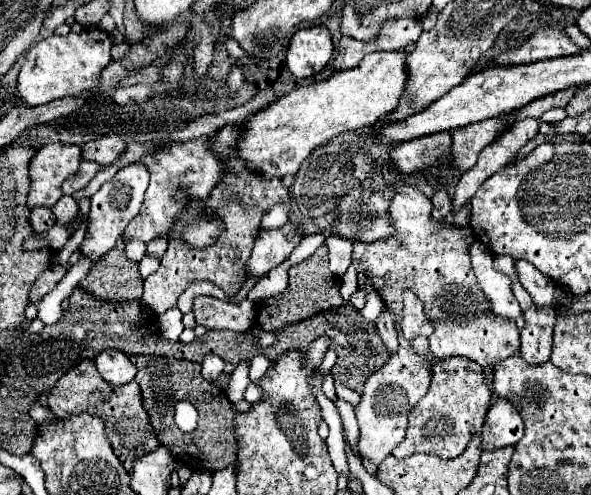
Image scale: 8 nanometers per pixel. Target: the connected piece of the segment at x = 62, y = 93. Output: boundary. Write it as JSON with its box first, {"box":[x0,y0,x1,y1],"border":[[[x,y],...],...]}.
{"box":[17,28,113,106],"border":[[[87,28],[87,30],[81,30],[79,34],[77,32],[69,32],[67,36],[47,36],[43,40],[39,40],[29,52],[27,52],[27,58],[21,66],[21,72],[19,72],[19,78],[17,78],[17,94],[19,98],[23,100],[25,106],[43,106],[43,104],[49,104],[57,98],[67,98],[67,96],[79,96],[79,94],[85,94],[89,92],[93,86],[99,84],[99,74],[103,72],[103,68],[111,62],[111,50],[113,46],[113,40],[107,32],[99,30],[99,28]]]}

